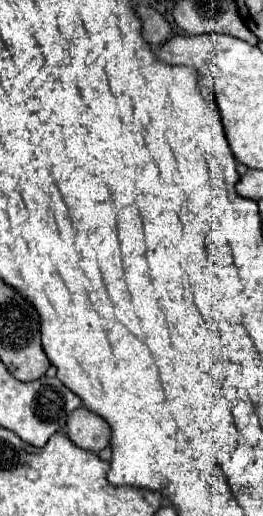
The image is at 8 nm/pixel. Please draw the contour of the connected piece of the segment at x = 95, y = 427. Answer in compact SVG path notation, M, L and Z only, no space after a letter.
M79 408L67 418L65 430L67 430L67 438L83 450L101 452L103 448L107 448L107 440L109 440L107 424L103 424L101 416L87 412L87 408Z

